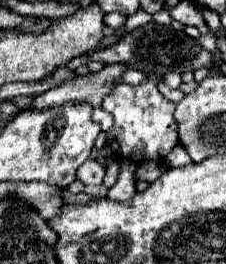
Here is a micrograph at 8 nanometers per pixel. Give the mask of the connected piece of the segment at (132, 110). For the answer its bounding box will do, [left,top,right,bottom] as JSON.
[102,77,178,161]

